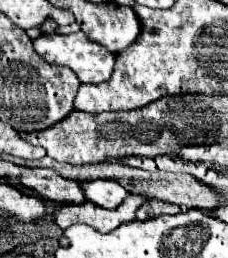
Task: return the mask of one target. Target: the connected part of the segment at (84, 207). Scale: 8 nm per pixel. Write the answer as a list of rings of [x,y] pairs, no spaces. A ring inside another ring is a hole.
[[[129,194],[125,202],[113,210],[97,206],[93,202],[83,204],[67,204],[55,214],[55,222],[59,228],[69,228],[71,224],[89,224],[97,232],[109,232],[115,230],[121,222],[131,222],[135,218],[137,208],[147,202],[141,194]]]

